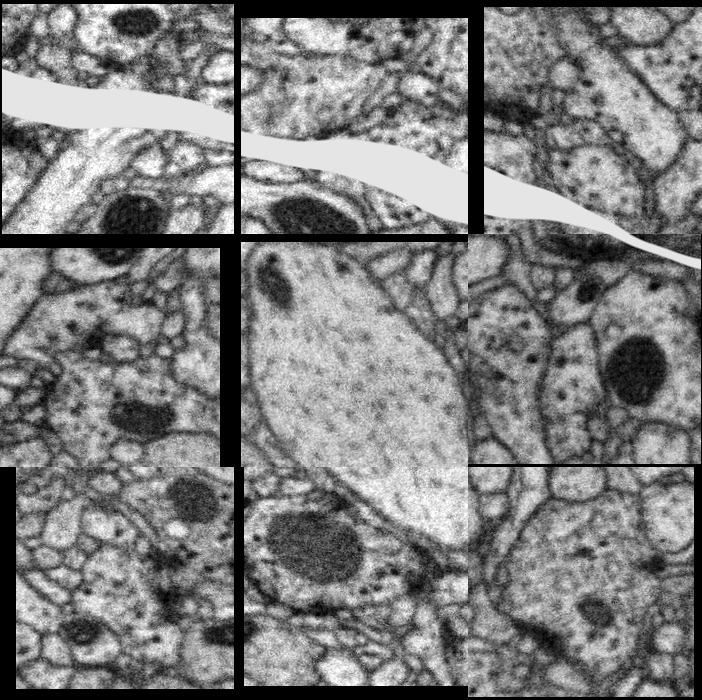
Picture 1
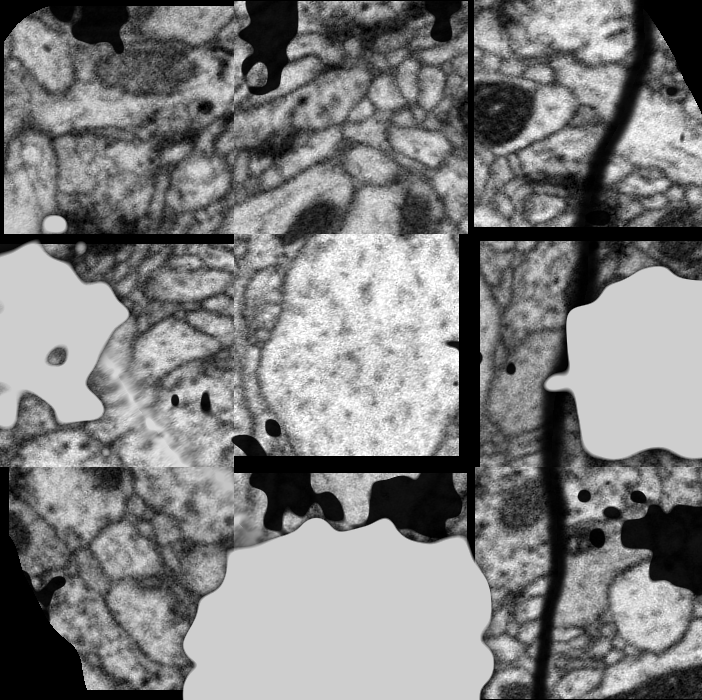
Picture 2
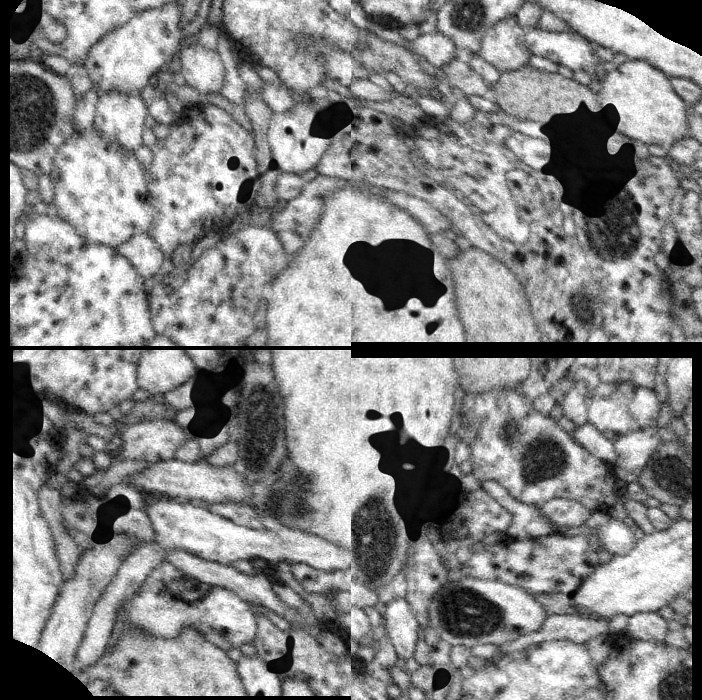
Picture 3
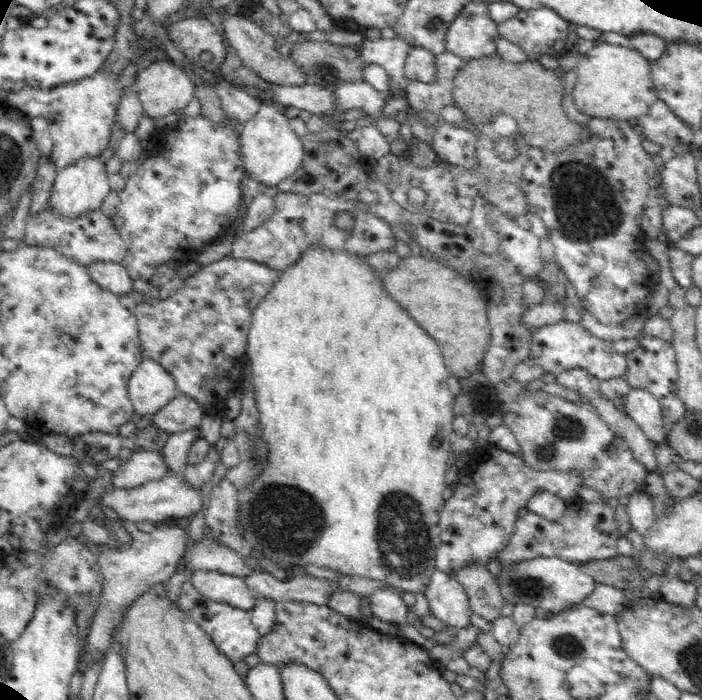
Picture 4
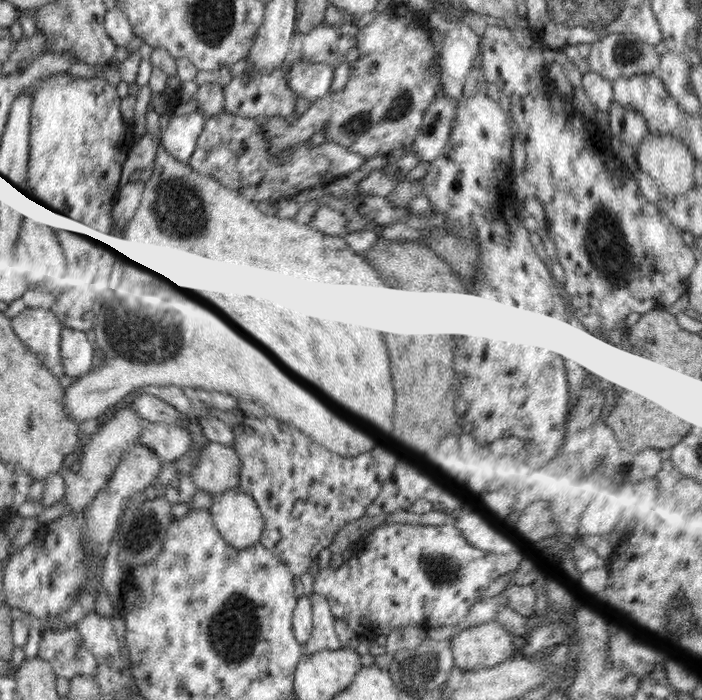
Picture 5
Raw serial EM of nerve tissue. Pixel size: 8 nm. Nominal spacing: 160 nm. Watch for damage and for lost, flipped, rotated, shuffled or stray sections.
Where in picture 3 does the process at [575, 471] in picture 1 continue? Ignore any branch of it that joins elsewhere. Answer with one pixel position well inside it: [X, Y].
[201, 68]

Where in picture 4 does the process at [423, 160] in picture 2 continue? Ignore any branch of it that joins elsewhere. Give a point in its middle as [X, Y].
[304, 587]

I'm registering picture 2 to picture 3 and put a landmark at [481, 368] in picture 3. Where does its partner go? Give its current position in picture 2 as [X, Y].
[524, 354]

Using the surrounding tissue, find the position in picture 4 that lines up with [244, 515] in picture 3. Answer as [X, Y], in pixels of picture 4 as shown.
[250, 530]

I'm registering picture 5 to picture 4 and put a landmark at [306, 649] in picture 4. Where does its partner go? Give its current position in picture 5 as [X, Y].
[68, 259]

